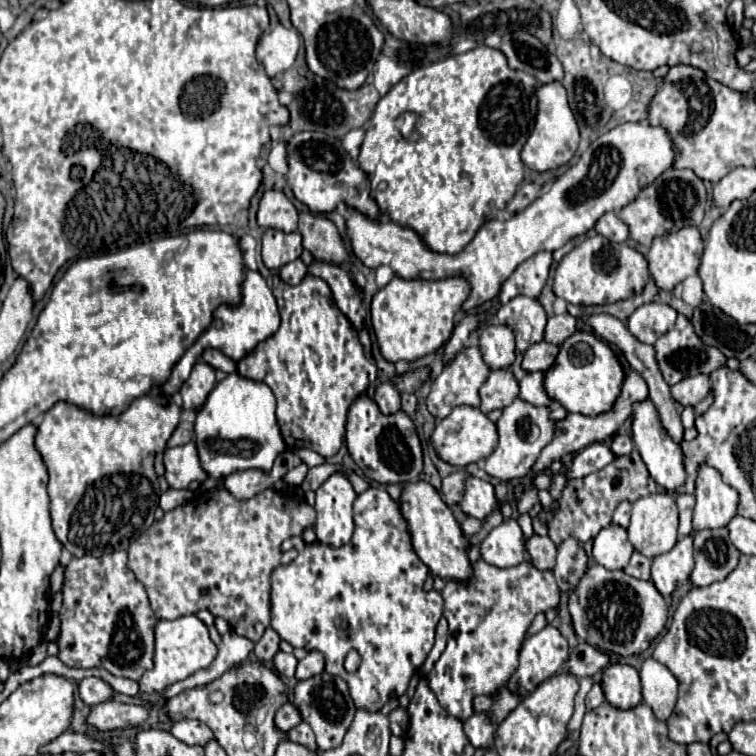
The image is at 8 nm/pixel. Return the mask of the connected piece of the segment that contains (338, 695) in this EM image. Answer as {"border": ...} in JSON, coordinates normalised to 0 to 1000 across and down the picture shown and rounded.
{"border":[[[426,889],[410,899],[394,902],[389,913],[389,931],[399,942],[402,955],[407,955],[410,963],[415,966],[418,984],[423,992],[439,992],[452,984],[455,971],[460,968],[471,942],[468,926],[460,915],[460,905],[447,894],[437,894],[434,889]]]}

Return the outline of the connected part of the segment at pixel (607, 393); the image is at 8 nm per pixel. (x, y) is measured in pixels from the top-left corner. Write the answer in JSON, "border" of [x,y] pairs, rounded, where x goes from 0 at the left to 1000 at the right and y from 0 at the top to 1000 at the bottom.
{"border":[[[765,437],[741,458],[735,479],[722,492],[720,513],[728,521],[728,526],[741,532],[751,545],[791,550],[812,537],[812,529],[817,529],[817,519],[823,516],[823,503],[825,489],[812,463],[788,442]]]}

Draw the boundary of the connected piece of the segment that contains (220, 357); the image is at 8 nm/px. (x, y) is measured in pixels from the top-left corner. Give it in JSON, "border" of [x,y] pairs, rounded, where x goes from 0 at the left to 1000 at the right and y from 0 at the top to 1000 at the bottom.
{"border":[[[283,460],[270,463],[267,476],[270,476],[272,481],[278,481],[283,489],[294,489],[294,492],[299,492],[299,495],[312,492],[312,481],[310,481],[302,471],[296,471],[291,463],[283,463]]]}

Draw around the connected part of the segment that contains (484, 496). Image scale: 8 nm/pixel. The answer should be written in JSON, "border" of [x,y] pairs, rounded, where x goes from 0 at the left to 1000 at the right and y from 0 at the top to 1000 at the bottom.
{"border":[[[616,630],[614,638],[614,659],[611,659],[611,677],[619,683],[627,683],[632,688],[640,688],[656,669],[653,643],[648,638],[640,638],[627,630]]]}

